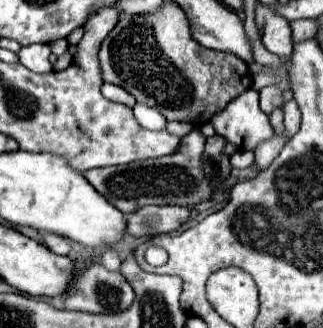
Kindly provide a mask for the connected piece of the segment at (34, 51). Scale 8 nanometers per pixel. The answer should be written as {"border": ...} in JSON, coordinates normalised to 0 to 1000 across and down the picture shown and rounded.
{"border":[[[93,134],[56,159],[62,195],[80,201],[87,213],[111,226],[142,226],[161,220],[161,195],[149,183],[155,171],[155,140],[149,134]]]}

